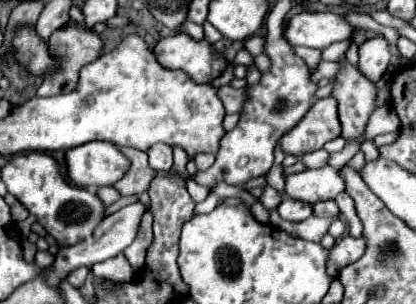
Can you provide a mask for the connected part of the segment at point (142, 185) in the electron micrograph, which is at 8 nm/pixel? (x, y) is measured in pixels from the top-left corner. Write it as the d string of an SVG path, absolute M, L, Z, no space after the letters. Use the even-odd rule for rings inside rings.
M122 149L122 153L130 161L130 167L124 173L124 177L114 183L114 189L118 189L120 195L140 195L148 191L150 181L154 179L156 171L150 169L146 153L136 151L136 149Z

